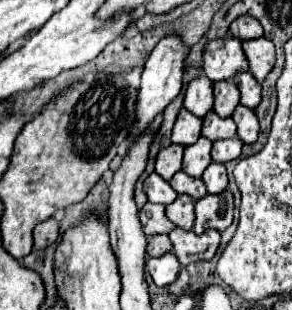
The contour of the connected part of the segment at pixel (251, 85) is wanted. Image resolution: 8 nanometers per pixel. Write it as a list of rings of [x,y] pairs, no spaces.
[[[238,72],[234,76],[234,82],[240,88],[240,102],[244,106],[248,106],[248,108],[254,110],[260,104],[260,98],[262,98],[260,96],[260,84],[258,84],[258,80],[250,72]]]

